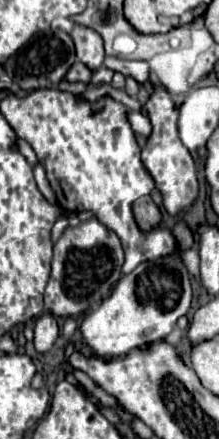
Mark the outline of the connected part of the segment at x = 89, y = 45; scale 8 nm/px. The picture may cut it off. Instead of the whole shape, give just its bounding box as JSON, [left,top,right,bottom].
[71,26,105,72]

